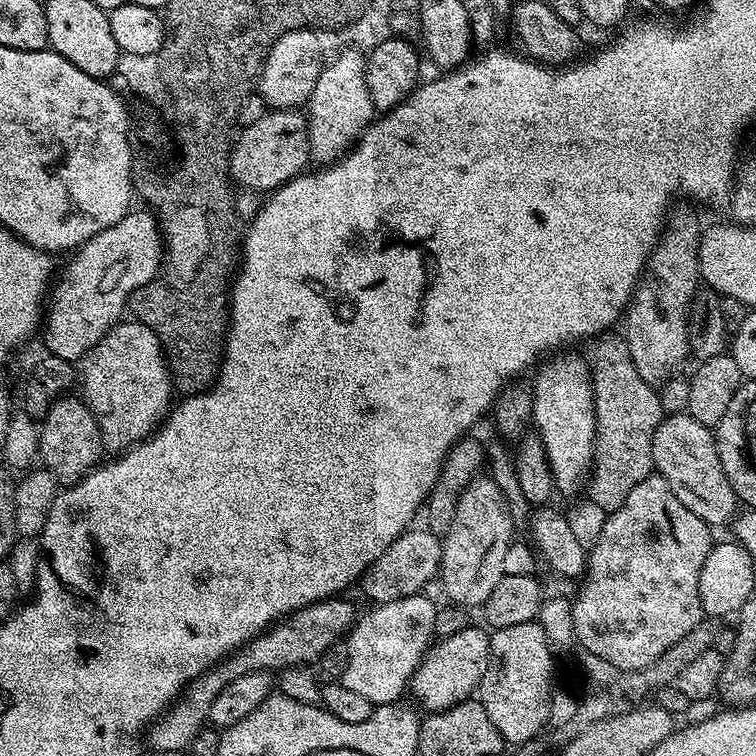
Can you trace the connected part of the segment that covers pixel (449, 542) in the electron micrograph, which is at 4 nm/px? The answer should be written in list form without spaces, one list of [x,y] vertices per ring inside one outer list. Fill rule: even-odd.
[[[489,476],[473,477],[455,507],[450,530],[442,538],[439,583],[451,603],[460,607],[480,608],[504,575],[503,559],[516,529],[507,504]]]

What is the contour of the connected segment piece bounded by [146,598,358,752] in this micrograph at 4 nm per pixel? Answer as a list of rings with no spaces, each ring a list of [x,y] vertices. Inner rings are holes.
[[[344,599],[319,600],[317,604],[308,604],[298,609],[292,615],[285,616],[283,620],[271,625],[267,632],[256,636],[249,644],[245,644],[219,664],[209,668],[203,676],[193,680],[183,695],[147,729],[147,747],[149,744],[156,752],[180,752],[183,748],[185,751],[205,727],[214,698],[218,698],[221,690],[242,674],[315,665],[321,654],[331,644],[337,643],[358,619],[355,606]]]

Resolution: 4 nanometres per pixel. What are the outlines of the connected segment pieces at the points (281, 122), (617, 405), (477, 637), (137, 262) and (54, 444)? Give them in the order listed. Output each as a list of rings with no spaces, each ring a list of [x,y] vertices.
[[[294,108],[265,111],[262,118],[247,121],[240,134],[243,139],[236,148],[232,170],[241,189],[253,188],[268,194],[309,167],[308,122],[303,111]]]
[[[612,335],[597,339],[596,349],[590,355],[592,392],[596,396],[596,451],[592,453],[592,470],[586,484],[586,496],[602,506],[606,513],[618,510],[618,506],[626,502],[630,490],[634,490],[634,486],[638,486],[638,482],[642,482],[647,476],[653,475],[652,443],[656,427],[666,415],[664,407],[660,405],[659,391],[653,385],[642,382],[642,374],[638,374],[634,367],[634,358],[630,358],[630,350],[623,335]]]
[[[469,626],[452,636],[437,639],[424,653],[424,658],[410,681],[410,692],[416,695],[415,703],[421,709],[441,712],[469,699],[479,689],[482,674],[486,674],[486,662],[490,654],[488,636],[485,629],[480,628]]]
[[[129,211],[118,222],[100,229],[94,238],[71,253],[72,261],[64,268],[64,273],[55,277],[50,288],[50,303],[46,308],[46,319],[42,324],[44,344],[51,355],[63,360],[79,361],[91,350],[111,328],[121,319],[120,311],[125,311],[132,293],[137,292],[146,282],[150,282],[160,271],[162,263],[162,233],[153,213]]]
[[[65,394],[53,400],[42,417],[42,427],[39,429],[39,459],[43,467],[53,472],[60,482],[75,482],[82,479],[102,460],[98,422],[92,417],[87,403],[79,395],[72,395]]]

